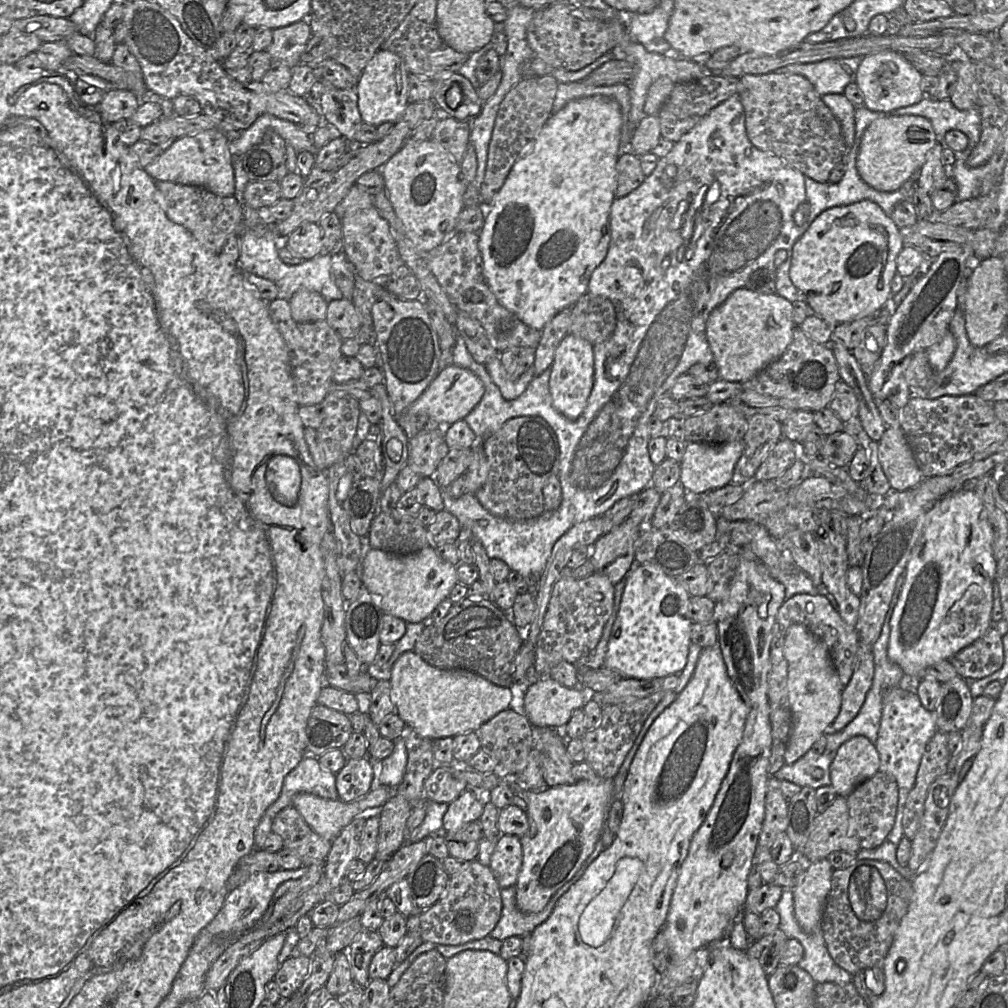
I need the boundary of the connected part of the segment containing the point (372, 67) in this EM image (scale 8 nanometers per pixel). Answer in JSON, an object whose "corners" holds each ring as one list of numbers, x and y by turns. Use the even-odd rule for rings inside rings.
{"corners":[[379,49,364,67,358,78,355,92,358,109,364,123,378,126,384,122,395,123,409,103,408,71,403,60,395,53]]}

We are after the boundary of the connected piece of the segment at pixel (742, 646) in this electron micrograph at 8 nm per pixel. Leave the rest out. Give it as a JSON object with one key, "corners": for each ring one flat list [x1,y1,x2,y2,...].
{"corners":[[740,550,729,595,721,603,716,604,716,622,718,646,721,649,727,673,747,705,748,714,741,742,733,754,714,803,691,840,687,857,680,868,665,923,653,940,653,963,656,971,660,973,653,984,653,997,670,998,678,986,691,980,696,964,693,952,713,941,728,938,734,925,742,922,743,919,743,908,749,891,748,875,762,828,767,781,770,776,769,758,772,743,768,699,770,645,773,626,785,600,785,586,776,580,769,569,751,555,749,550]]}

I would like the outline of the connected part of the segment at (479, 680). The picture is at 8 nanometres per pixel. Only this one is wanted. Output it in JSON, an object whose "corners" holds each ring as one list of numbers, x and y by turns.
{"corners":[[406,651,401,654,390,672,384,676,390,680,391,699,395,705,395,712,407,727,429,740,475,732,499,712,508,709,512,701,512,692,508,687,497,686,468,670,436,668,425,662,415,651]]}

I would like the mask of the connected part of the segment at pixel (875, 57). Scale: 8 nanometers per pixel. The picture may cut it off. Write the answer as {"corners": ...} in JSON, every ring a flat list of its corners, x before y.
{"corners":[[882,52,862,57,855,83,863,94,866,108,872,111,888,112,915,105,925,97,921,89,922,77,923,75,904,54]]}

